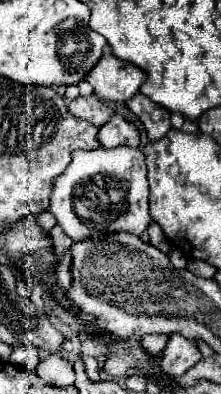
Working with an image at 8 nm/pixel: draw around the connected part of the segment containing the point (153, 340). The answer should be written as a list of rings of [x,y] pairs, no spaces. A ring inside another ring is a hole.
[[[144,335],[144,339],[140,343],[148,353],[160,355],[160,351],[164,351],[164,347],[168,343],[168,335]]]

